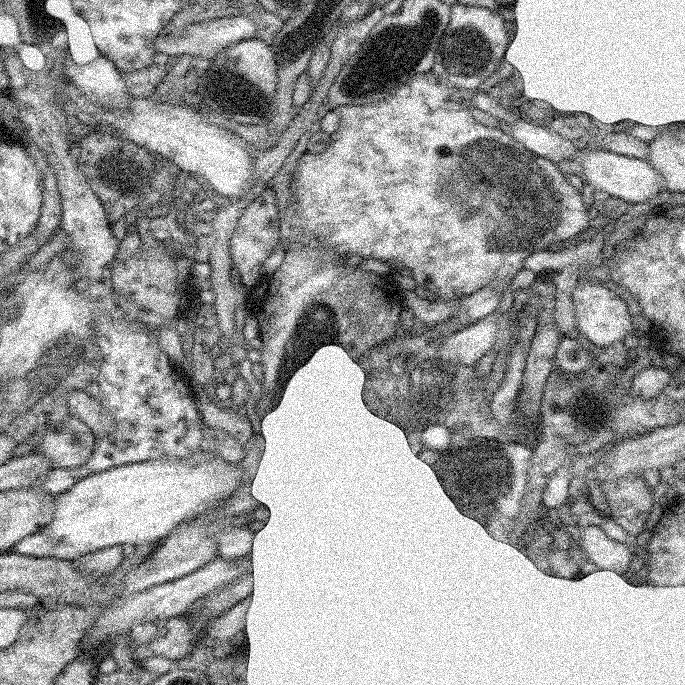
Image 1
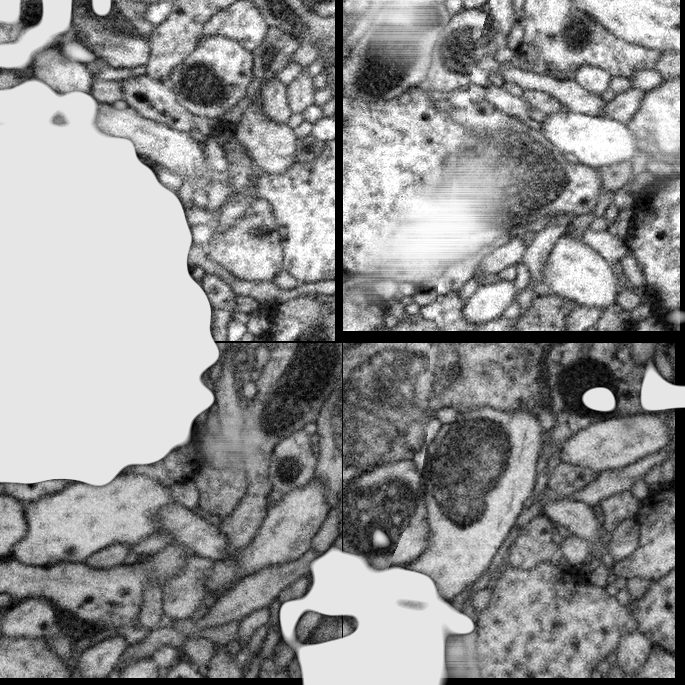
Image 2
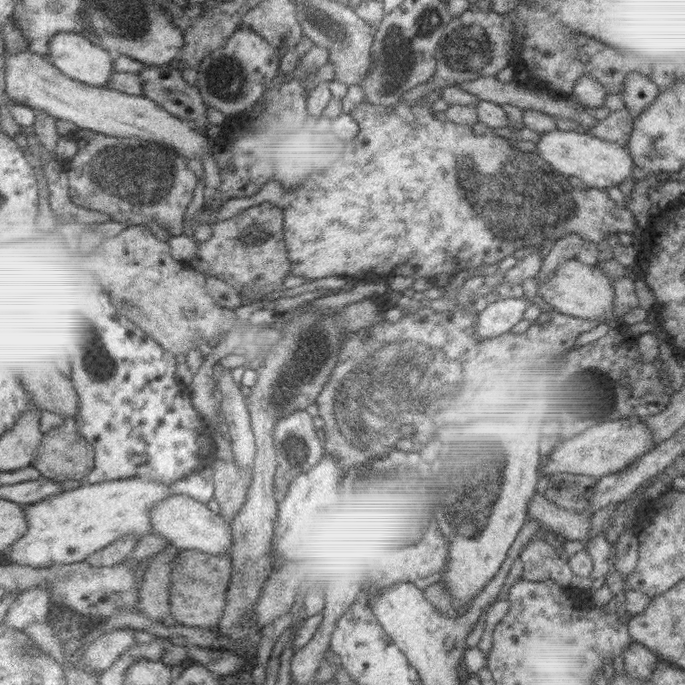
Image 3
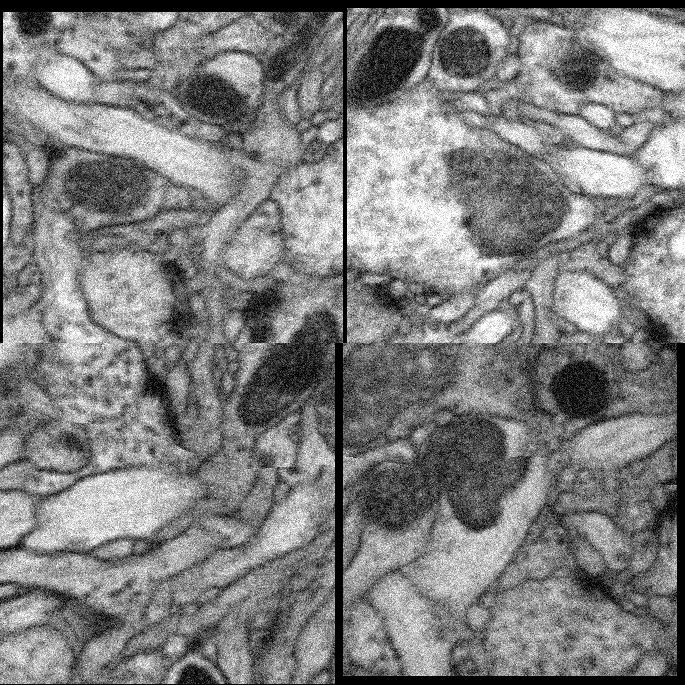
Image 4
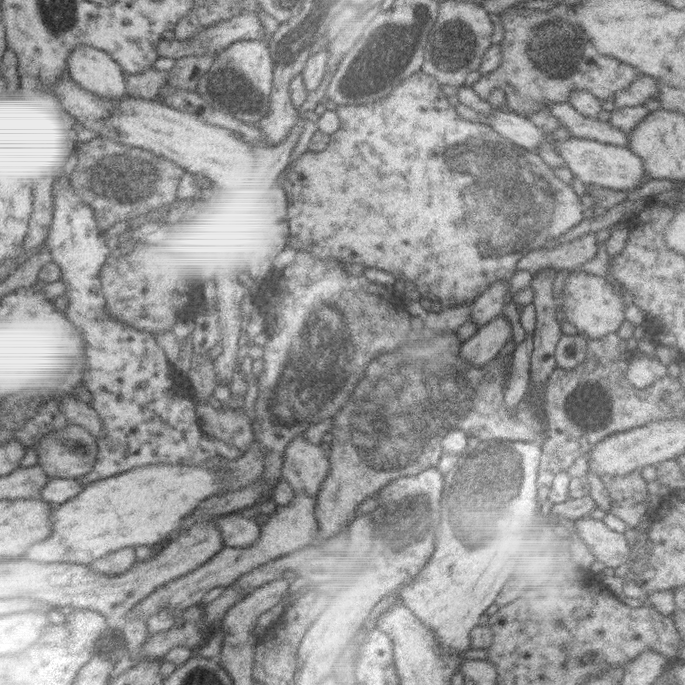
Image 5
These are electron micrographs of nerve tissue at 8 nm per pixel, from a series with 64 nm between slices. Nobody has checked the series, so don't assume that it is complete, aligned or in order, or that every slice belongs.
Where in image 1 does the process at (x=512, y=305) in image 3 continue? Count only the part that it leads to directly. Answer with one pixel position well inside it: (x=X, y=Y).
(x=467, y=347)

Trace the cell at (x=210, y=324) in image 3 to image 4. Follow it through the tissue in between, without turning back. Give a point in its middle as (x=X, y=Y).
(x=133, y=296)

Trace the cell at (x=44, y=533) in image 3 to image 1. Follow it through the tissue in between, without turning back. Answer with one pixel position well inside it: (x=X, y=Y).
(x=146, y=501)

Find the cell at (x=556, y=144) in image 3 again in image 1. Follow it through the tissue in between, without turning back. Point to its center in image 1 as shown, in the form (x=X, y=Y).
(x=637, y=181)

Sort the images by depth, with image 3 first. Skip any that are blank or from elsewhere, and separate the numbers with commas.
3, 2, 4, 5, 1

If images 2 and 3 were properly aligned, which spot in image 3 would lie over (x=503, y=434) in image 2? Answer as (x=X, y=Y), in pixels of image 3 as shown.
(x=500, y=448)

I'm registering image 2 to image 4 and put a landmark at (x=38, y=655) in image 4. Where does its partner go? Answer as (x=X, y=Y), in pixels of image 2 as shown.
(x=32, y=668)

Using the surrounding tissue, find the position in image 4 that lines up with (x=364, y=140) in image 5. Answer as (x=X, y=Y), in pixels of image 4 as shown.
(x=366, y=144)

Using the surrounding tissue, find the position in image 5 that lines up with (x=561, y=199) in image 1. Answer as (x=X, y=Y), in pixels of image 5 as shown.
(x=552, y=193)

